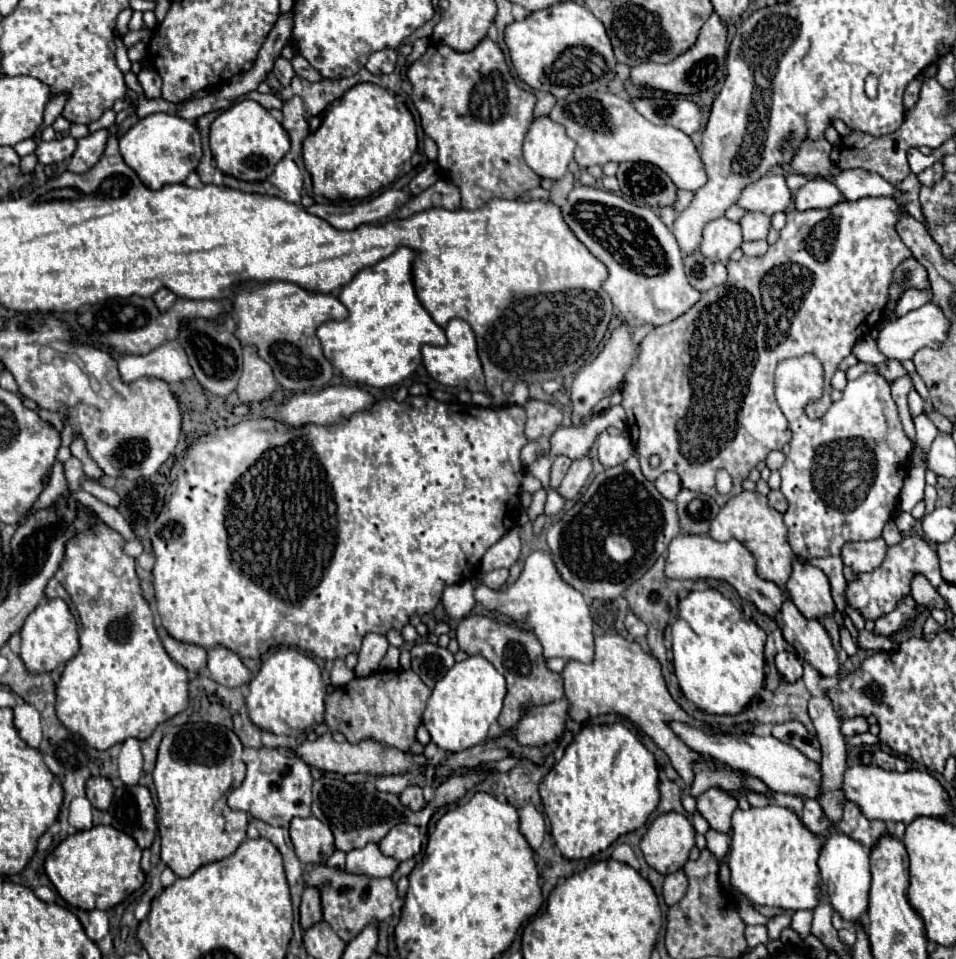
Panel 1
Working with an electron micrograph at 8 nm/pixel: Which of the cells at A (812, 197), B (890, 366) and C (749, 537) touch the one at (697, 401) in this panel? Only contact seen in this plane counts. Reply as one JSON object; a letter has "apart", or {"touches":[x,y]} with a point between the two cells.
{"A":{"touches":[821,208]},"B":"apart","C":{"touches":[732,496]}}

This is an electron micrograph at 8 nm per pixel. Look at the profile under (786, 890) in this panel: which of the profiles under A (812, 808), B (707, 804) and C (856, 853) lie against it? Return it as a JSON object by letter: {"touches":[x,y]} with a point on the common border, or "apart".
{"A":{"touches":[810,830]},"B":{"touches":[731,816]},"C":{"touches":[818,866]}}

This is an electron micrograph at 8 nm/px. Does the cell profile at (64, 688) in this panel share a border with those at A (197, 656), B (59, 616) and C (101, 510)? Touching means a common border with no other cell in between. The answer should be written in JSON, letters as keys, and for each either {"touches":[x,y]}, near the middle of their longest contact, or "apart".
{"A":{"touches":[169,655]},"B":{"touches":[77,634]},"C":{"touches":[112,528]}}

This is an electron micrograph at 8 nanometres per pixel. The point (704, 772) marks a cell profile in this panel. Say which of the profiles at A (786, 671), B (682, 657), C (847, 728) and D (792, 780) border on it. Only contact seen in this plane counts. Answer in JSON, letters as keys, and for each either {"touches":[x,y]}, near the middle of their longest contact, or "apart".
{"A":"apart","B":"apart","C":"apart","D":{"touches":[724,764]}}

